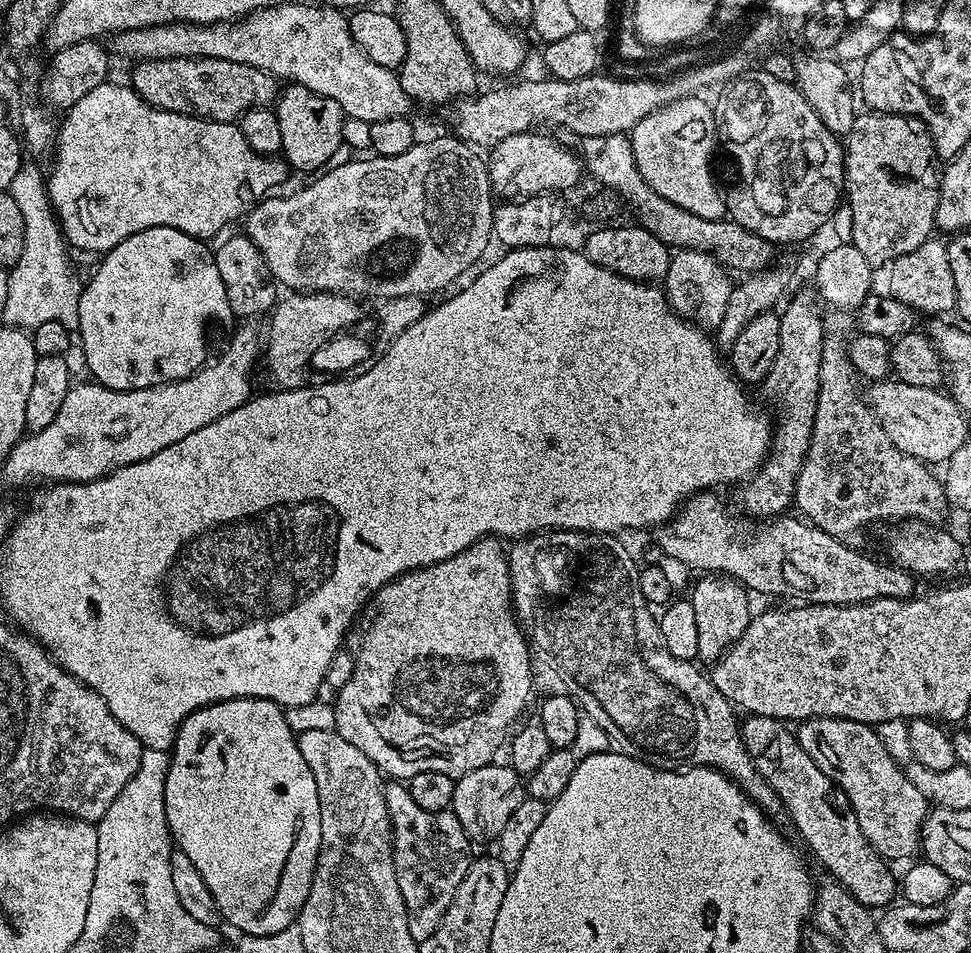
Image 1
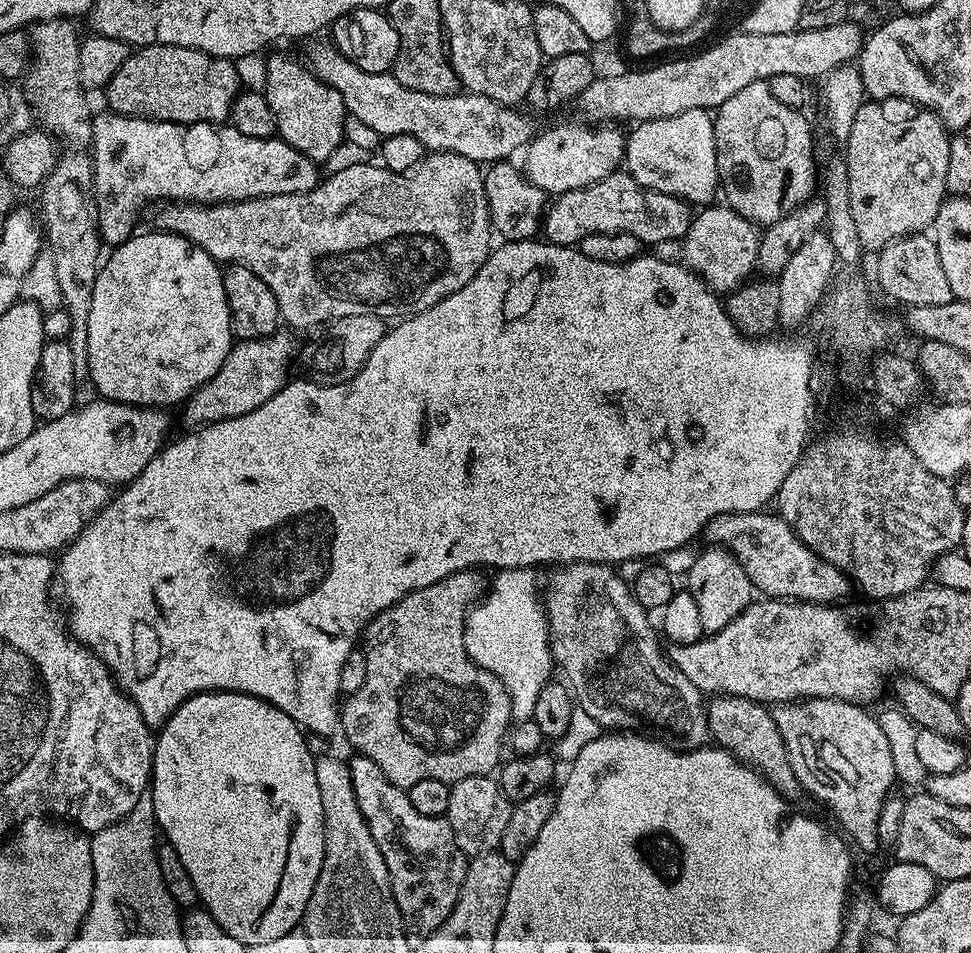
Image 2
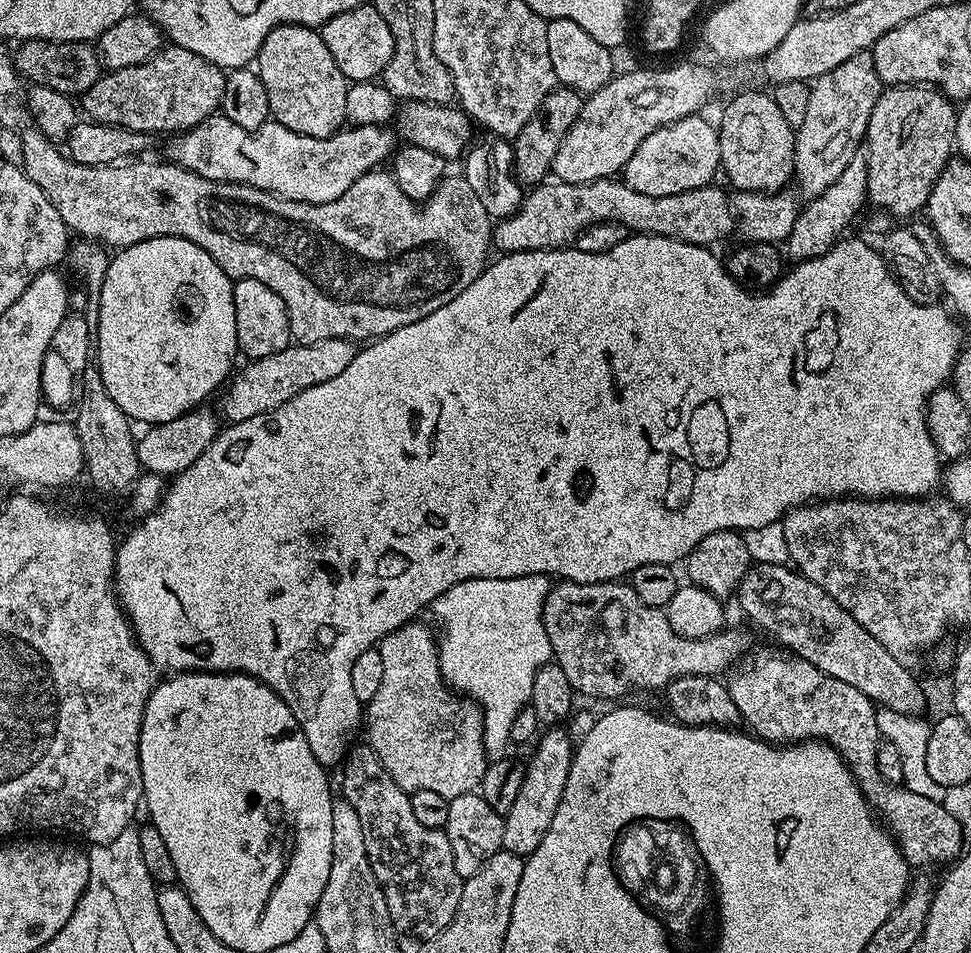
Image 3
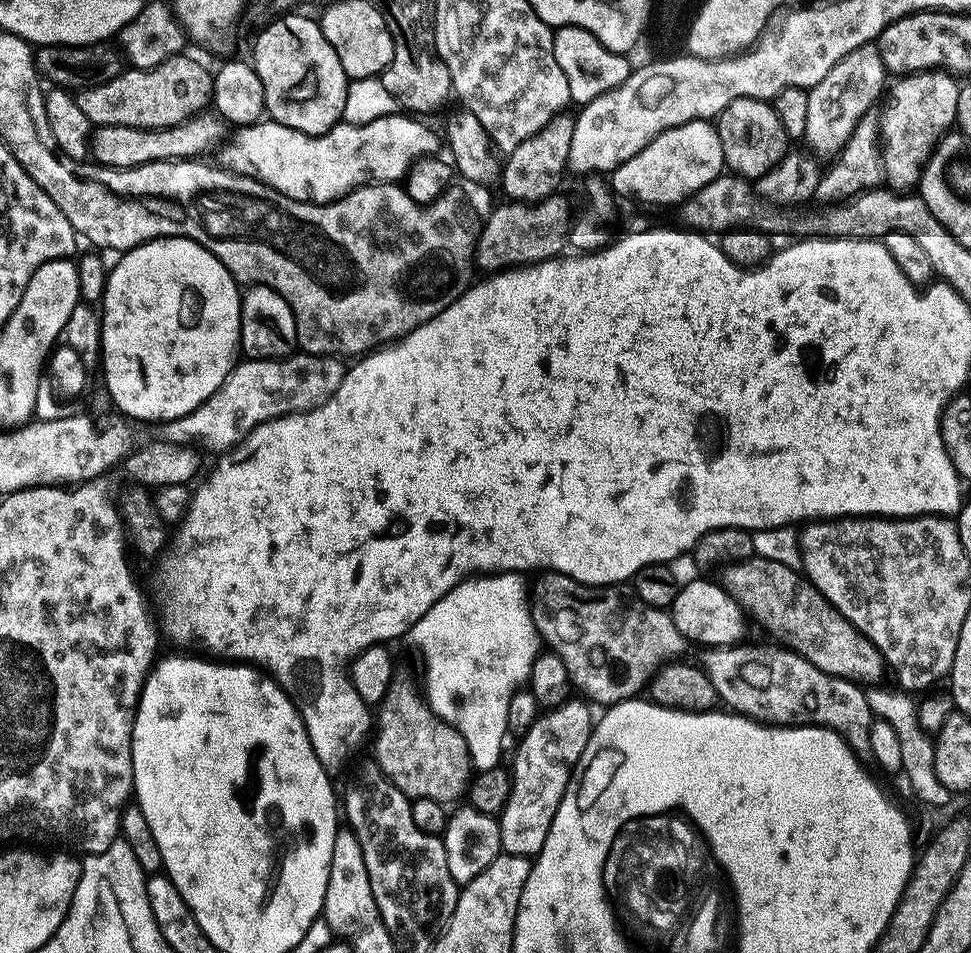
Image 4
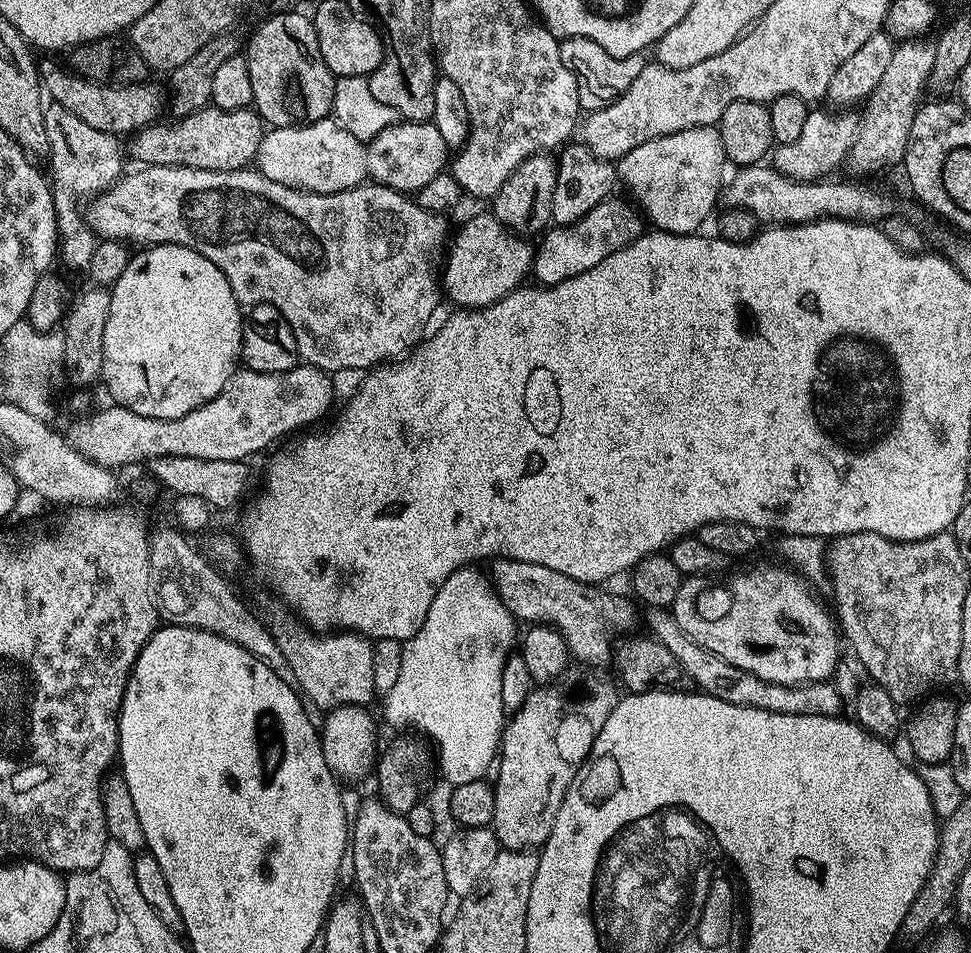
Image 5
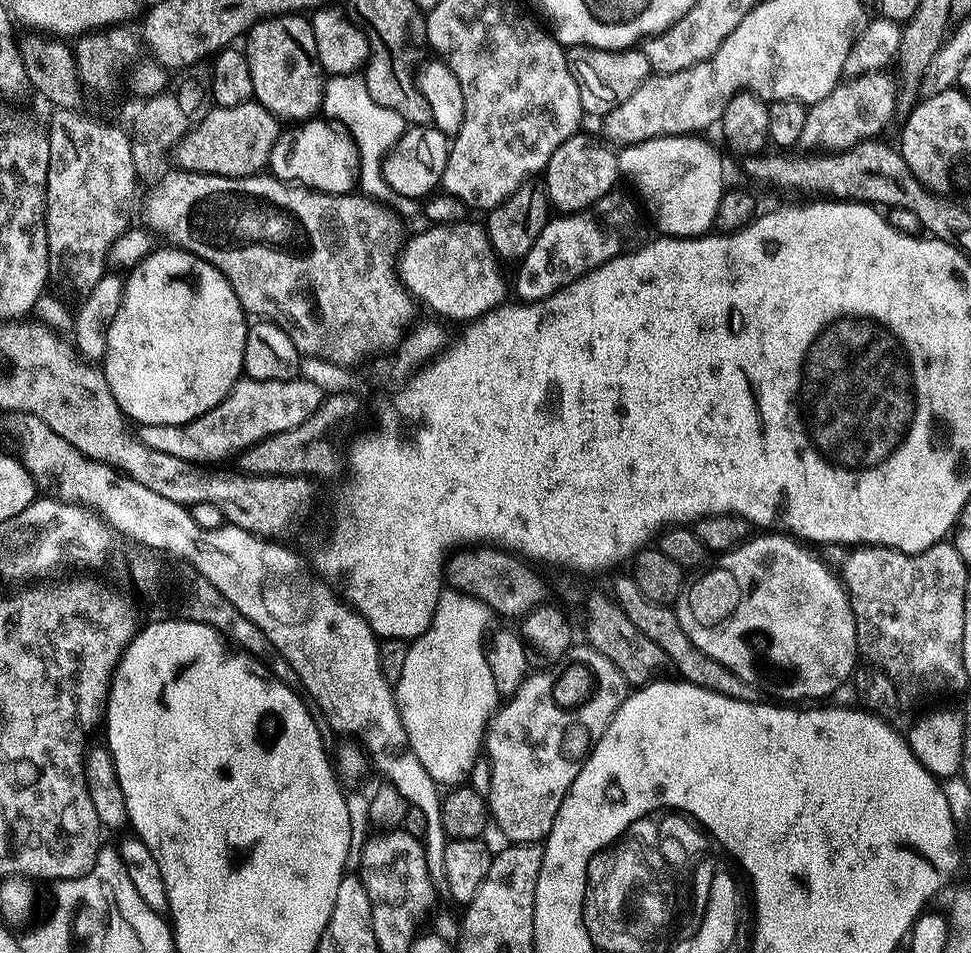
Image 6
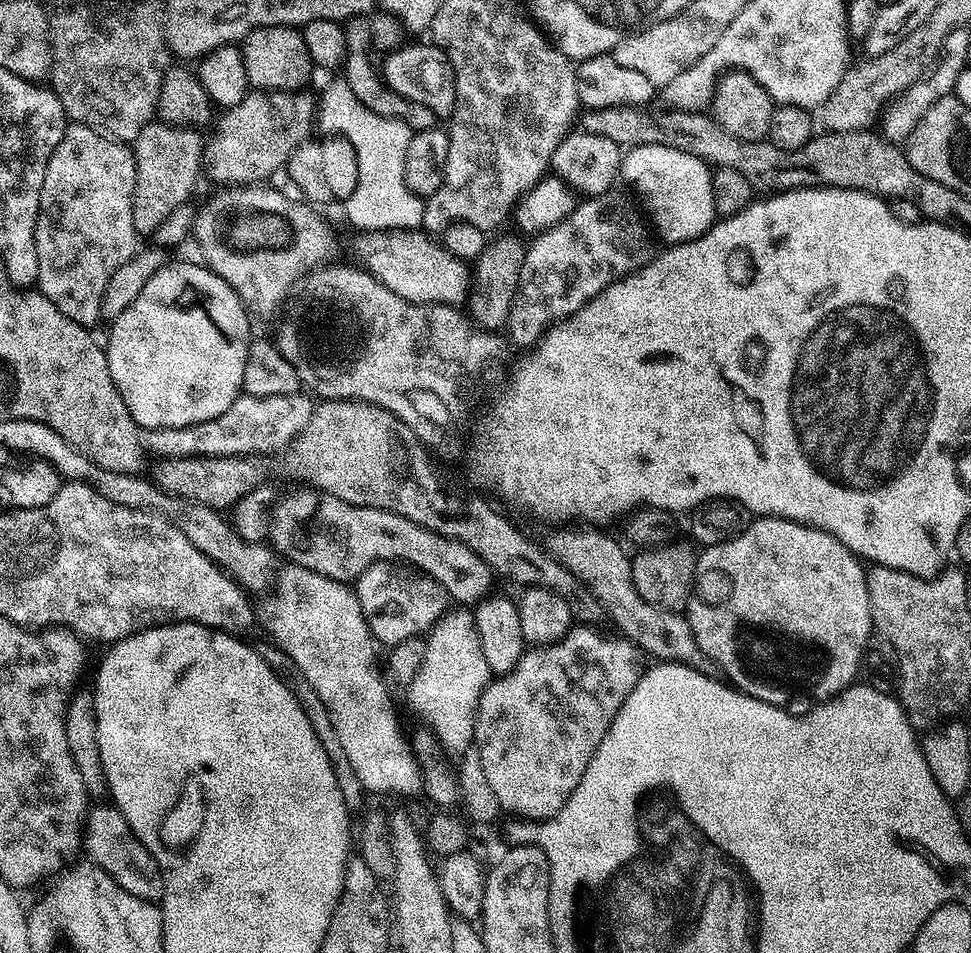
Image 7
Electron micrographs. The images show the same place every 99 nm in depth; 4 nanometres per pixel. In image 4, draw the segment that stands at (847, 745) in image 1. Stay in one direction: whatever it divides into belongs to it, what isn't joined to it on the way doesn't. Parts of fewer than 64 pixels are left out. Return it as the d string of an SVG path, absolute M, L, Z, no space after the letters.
M708 646L698 667L710 680L719 703L731 711L773 726L814 724L832 728L857 754L870 752L870 726L874 715L866 702L864 688L857 681L831 676L804 656L785 650L775 656L745 646Z

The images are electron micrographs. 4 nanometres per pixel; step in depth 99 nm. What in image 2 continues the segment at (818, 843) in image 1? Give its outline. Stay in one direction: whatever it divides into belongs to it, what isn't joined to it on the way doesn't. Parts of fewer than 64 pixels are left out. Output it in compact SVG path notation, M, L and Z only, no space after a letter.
M716 694L707 701L706 711L709 737L741 764L759 772L785 800L796 802L802 795L802 789L796 781L794 770L790 770L784 739L782 734L778 734L778 726L769 709L750 698Z

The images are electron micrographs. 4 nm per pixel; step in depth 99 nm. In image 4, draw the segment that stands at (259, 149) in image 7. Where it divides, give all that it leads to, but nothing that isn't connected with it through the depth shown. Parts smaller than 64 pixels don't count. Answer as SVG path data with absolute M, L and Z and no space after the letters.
M205 110L198 115L192 116L188 120L183 120L178 126L169 128L135 128L134 126L106 126L105 128L97 127L93 131L90 141L90 154L97 165L106 168L137 168L150 162L159 160L195 160L204 158L207 152L215 153L217 149L225 143L224 128L225 121L216 115L215 111Z

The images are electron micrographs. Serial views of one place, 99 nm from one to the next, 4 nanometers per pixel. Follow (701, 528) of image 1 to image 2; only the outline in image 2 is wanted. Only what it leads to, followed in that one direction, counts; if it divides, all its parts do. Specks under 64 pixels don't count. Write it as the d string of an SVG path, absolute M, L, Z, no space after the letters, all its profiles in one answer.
M764 510L758 512L731 512L716 515L708 521L702 533L709 545L728 548L738 558L753 589L768 598L791 599L805 603L835 603L852 590L851 581L834 565L826 562L805 546L778 514Z

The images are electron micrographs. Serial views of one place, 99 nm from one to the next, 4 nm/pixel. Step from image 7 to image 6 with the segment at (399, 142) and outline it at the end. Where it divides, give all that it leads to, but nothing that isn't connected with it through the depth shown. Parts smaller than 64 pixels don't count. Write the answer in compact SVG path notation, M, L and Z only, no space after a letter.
M363 75L328 76L324 81L324 96L321 98L320 112L329 121L343 128L356 143L356 149L360 155L359 191L376 202L391 198L393 206L401 208L404 212L414 208L413 201L394 195L392 187L384 177L384 159L388 157L388 151L402 138L406 130L405 122L401 116L394 114L394 110L386 110L386 106L378 106L378 102L370 98L370 90L366 90Z

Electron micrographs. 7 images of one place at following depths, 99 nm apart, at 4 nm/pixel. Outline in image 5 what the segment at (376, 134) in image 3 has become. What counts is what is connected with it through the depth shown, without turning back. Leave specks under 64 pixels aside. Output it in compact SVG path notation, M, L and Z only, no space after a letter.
M325 118L313 124L298 124L291 128L273 127L265 131L254 164L266 178L287 188L301 188L304 192L344 192L371 178L385 188L393 188L395 192L415 194L422 186L426 186L426 182L438 178L449 160L448 144L442 142L442 134L438 134L435 124L431 122L397 122L365 143L354 138L354 134L350 134L350 130L343 128L337 120Z

